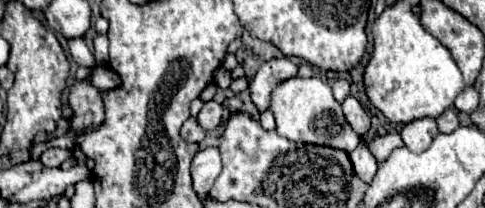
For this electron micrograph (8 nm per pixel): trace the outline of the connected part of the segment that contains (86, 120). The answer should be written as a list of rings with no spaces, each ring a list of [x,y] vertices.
[[[76,79],[70,87],[68,103],[74,109],[74,119],[70,123],[70,131],[64,135],[44,143],[35,143],[31,148],[31,159],[39,160],[45,149],[59,147],[74,149],[76,135],[88,129],[94,129],[104,121],[104,105],[100,101],[100,91],[90,85],[88,79]]]

